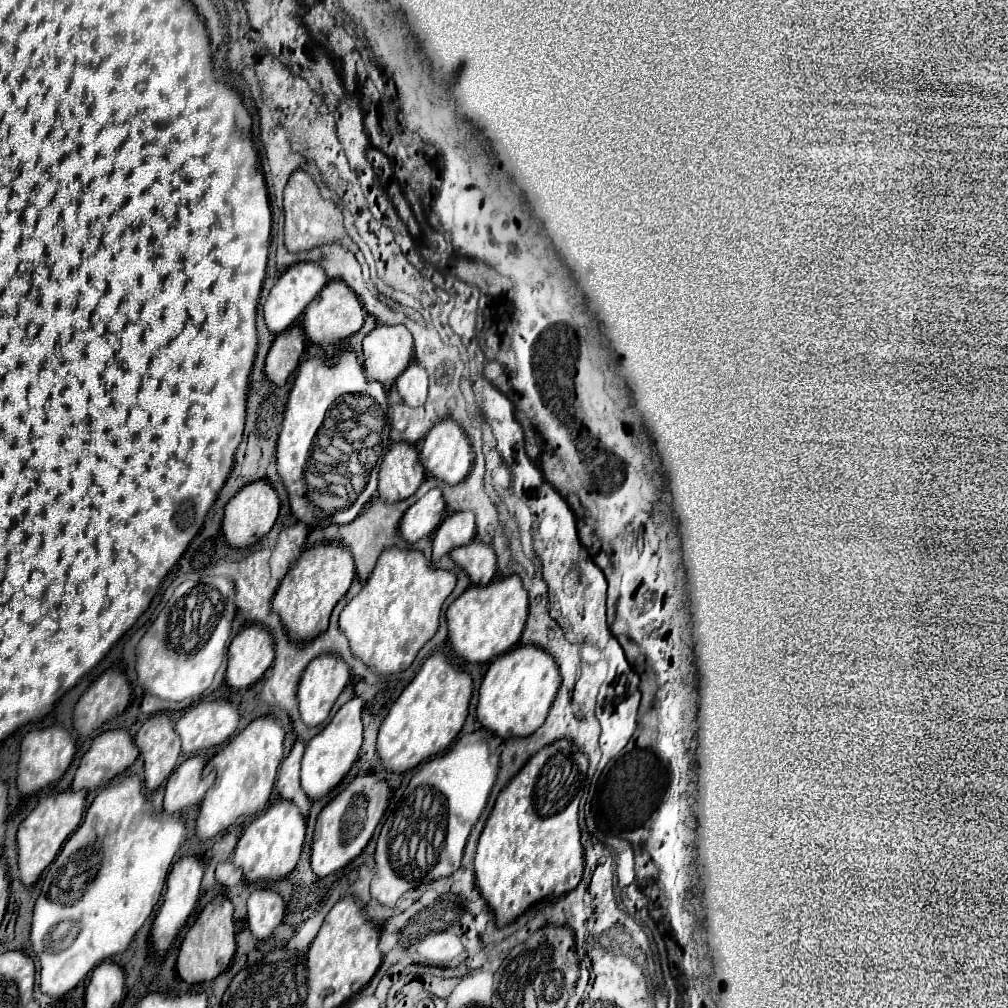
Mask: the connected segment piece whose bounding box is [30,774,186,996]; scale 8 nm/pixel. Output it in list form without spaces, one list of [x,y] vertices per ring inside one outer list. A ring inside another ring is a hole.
[[[120,774],[98,788],[98,794],[88,808],[84,822],[66,840],[58,856],[42,876],[42,890],[34,904],[34,918],[30,930],[32,950],[40,958],[40,992],[48,996],[62,996],[84,980],[98,962],[120,954],[128,948],[134,934],[150,916],[160,900],[166,876],[186,838],[186,822],[180,814],[154,814],[146,804],[142,780],[138,776]]]

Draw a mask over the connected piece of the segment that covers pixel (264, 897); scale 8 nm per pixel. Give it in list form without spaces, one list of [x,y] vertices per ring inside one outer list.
[[[256,888],[248,896],[246,922],[254,938],[264,940],[284,918],[284,900],[272,888]]]

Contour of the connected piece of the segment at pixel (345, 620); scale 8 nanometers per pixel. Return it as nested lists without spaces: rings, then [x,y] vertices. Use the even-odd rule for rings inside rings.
[[[396,546],[386,548],[380,554],[376,568],[372,570],[364,588],[340,612],[340,628],[344,630],[350,642],[350,650],[356,656],[360,656],[364,664],[372,666],[378,674],[398,674],[406,670],[416,658],[418,650],[436,634],[442,604],[454,590],[454,586],[456,586],[456,572],[428,566],[420,550],[402,550]]]

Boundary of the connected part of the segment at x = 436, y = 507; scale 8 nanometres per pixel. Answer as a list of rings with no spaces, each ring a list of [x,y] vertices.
[[[432,488],[418,502],[414,502],[400,520],[400,532],[406,542],[414,544],[422,536],[432,534],[446,514],[446,502],[438,488]]]

